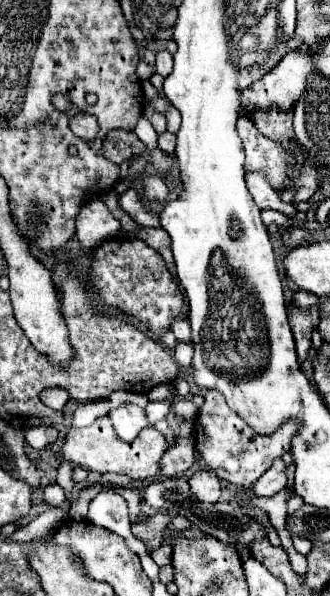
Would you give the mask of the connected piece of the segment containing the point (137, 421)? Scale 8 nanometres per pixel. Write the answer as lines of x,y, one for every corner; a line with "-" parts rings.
122,404
122,406
114,408
108,416
110,416
112,424
114,424
116,434
126,442
134,440
138,436
138,432
148,426
144,410
140,406
136,406
136,404

